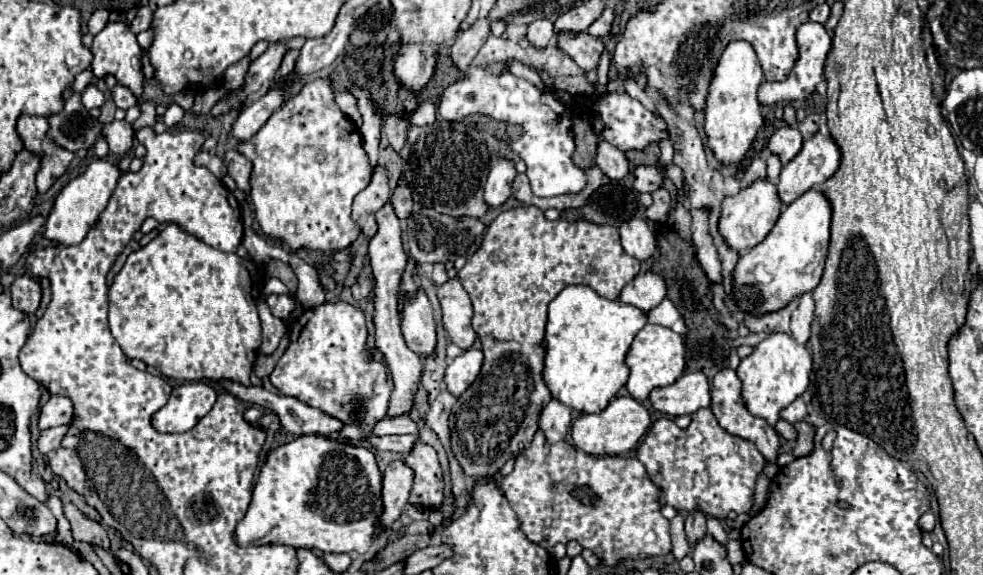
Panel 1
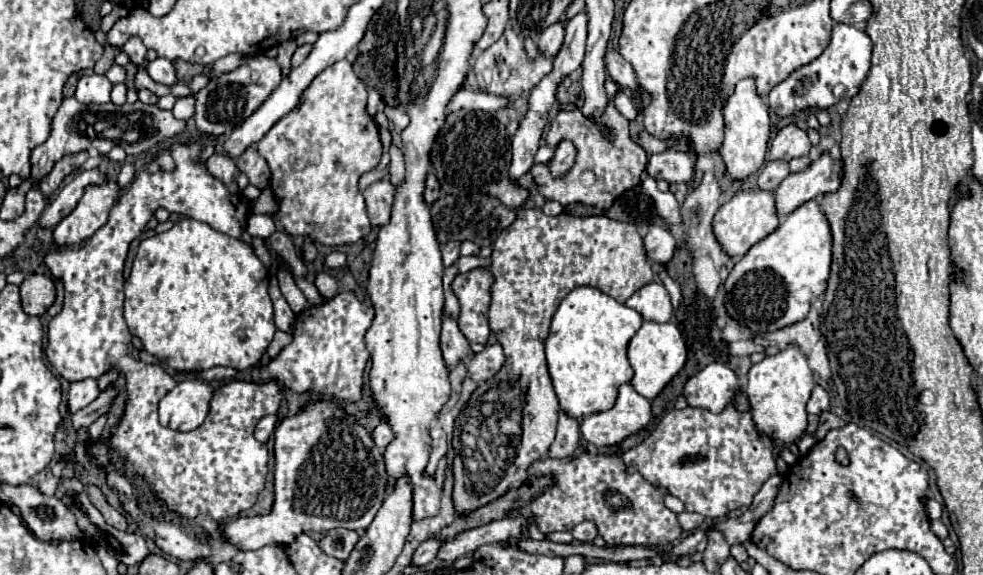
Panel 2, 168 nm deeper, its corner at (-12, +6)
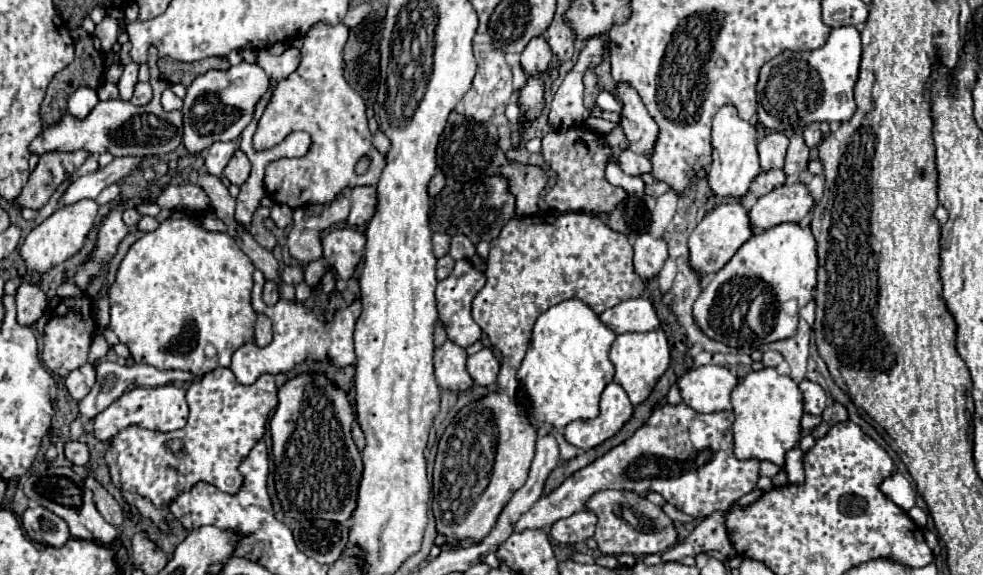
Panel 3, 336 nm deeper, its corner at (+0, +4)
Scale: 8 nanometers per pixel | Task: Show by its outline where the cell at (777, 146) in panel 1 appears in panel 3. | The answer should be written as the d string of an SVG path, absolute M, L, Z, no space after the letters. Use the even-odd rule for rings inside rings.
M771 132L763 140L757 142L757 150L759 150L761 170L763 172L769 172L773 168L783 168L787 144L789 144L789 140L781 132Z

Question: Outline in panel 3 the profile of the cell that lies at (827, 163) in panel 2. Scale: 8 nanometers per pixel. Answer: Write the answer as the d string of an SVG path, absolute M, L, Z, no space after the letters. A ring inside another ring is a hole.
M785 184L765 196L761 196L749 212L753 230L769 230L785 222L801 222L801 218L813 208L813 198L805 184Z

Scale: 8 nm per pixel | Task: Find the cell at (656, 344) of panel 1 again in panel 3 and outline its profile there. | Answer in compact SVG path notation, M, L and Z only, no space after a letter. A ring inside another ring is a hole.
M661 328L655 332L645 332L645 334L637 334L637 332L619 334L611 346L611 362L615 366L613 382L623 386L631 404L637 406L651 394L657 380L665 374L669 360L671 360L669 358L669 344L667 344L665 332Z

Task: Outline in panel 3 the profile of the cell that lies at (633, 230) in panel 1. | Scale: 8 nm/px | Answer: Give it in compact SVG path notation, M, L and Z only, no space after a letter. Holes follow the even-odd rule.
M641 234L635 242L633 266L643 280L655 278L667 260L667 244L663 238L653 238L651 234Z

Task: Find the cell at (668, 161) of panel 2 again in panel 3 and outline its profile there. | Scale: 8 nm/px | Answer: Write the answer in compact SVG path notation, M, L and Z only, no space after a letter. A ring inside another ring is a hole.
M623 150L619 154L619 168L625 174L633 174L633 176L641 176L645 172L651 172L651 160L645 154L635 154L631 150Z

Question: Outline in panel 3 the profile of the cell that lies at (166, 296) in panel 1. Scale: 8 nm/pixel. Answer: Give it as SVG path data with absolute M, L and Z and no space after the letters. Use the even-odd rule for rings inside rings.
M167 218L157 230L139 238L121 260L117 278L109 288L109 328L117 334L119 342L129 348L137 364L149 364L157 370L187 370L199 378L215 368L227 368L231 366L233 352L241 344L253 340L253 326L257 320L251 308L253 272L253 262L237 248L237 242L229 234L209 232L189 218ZM207 344L215 346L213 358L205 356Z

